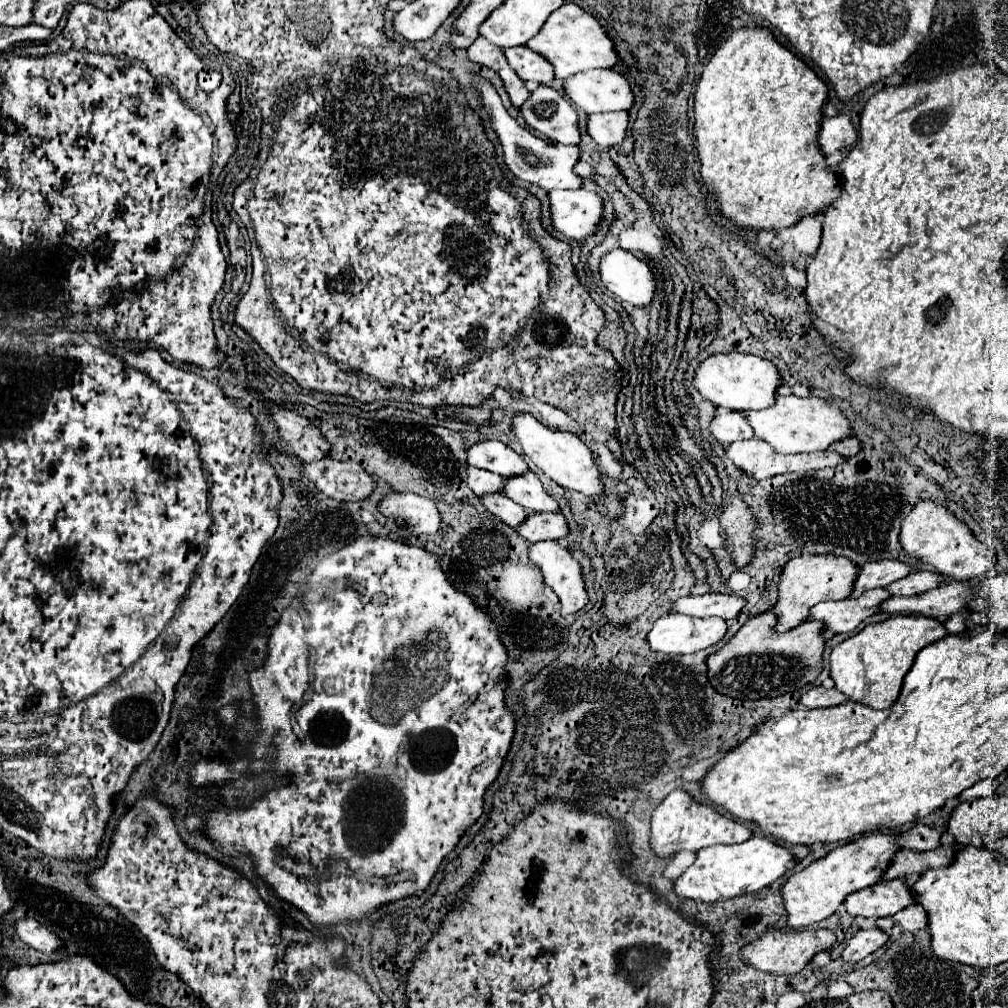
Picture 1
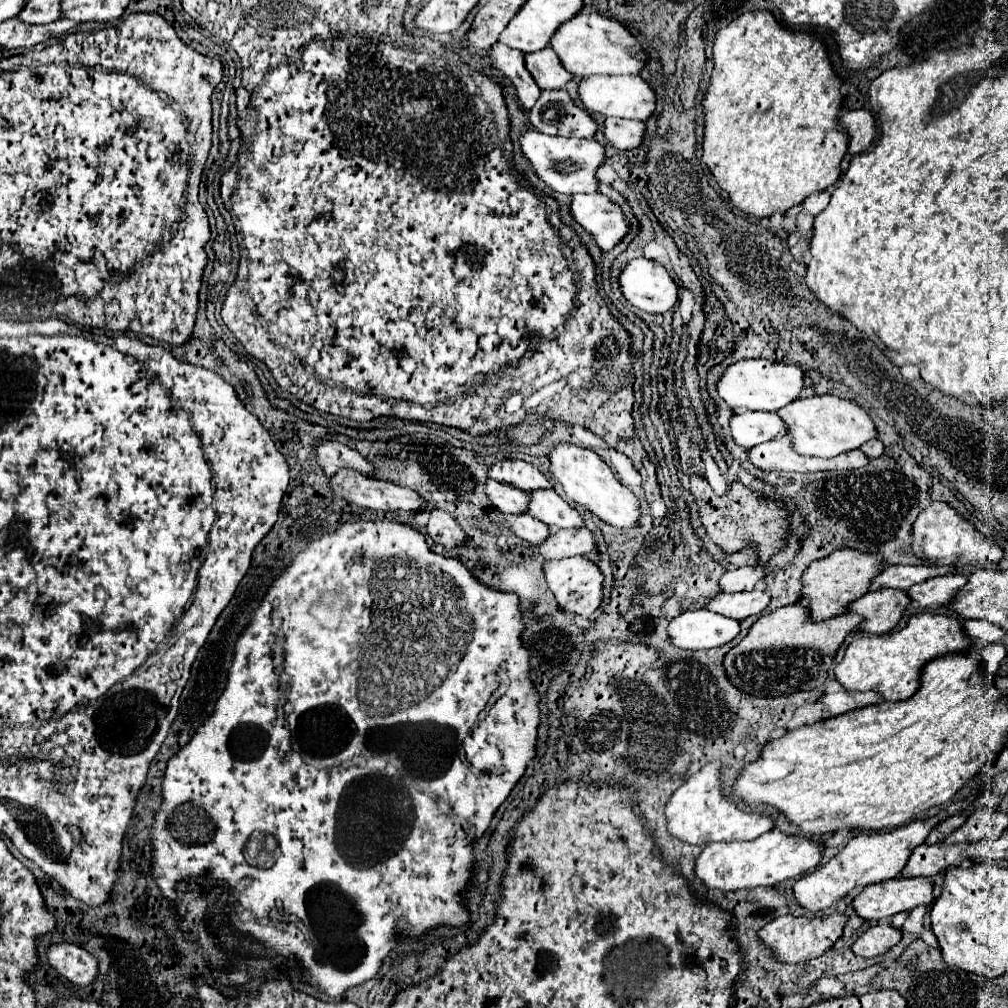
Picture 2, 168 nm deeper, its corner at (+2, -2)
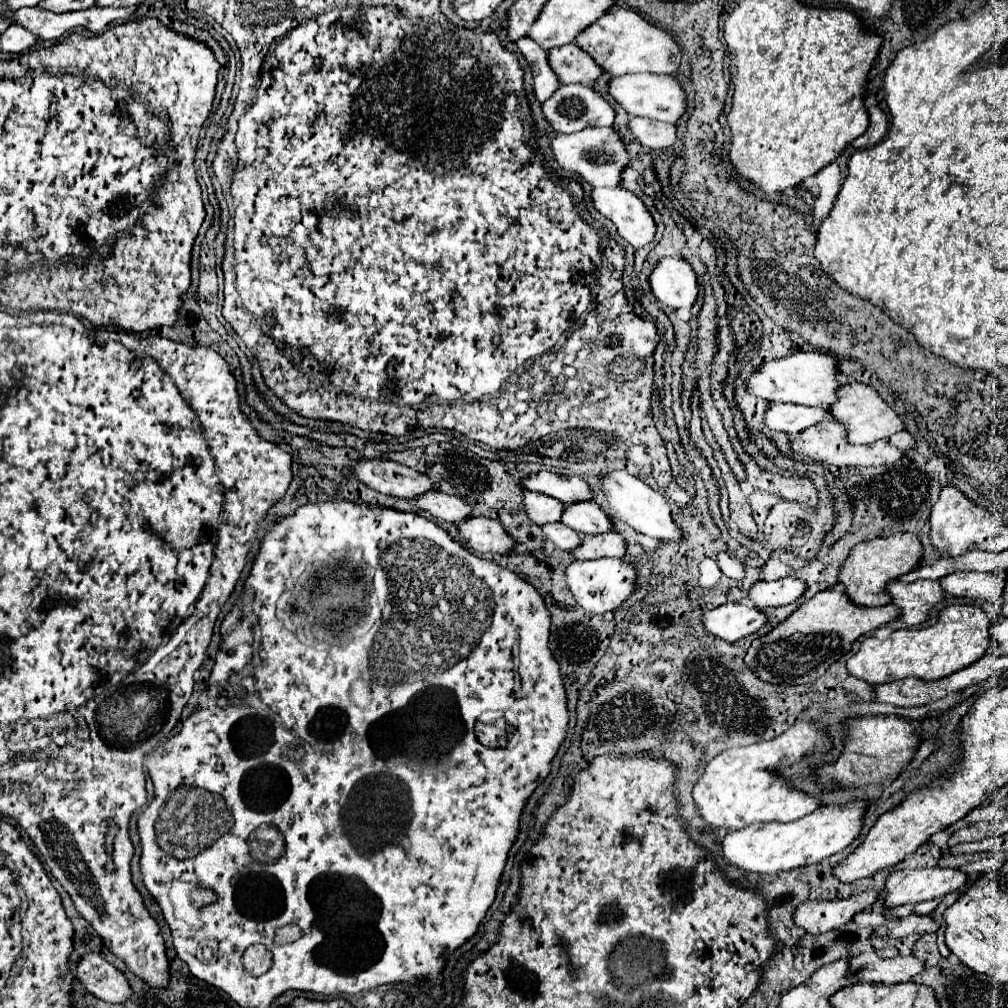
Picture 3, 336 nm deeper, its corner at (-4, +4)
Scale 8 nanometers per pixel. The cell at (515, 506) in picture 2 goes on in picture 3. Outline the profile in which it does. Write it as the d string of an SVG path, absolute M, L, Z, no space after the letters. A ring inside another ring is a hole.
M523 491L523 507L527 517L537 523L537 525L545 525L545 523L555 523L561 519L563 507L565 503L561 503L559 499L553 499L549 495L541 495L537 491Z

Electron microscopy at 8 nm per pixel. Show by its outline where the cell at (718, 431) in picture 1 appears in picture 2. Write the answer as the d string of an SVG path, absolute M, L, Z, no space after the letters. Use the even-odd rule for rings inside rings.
M745 411L731 419L731 437L741 447L751 449L753 445L775 439L779 433L787 433L787 425L777 413Z

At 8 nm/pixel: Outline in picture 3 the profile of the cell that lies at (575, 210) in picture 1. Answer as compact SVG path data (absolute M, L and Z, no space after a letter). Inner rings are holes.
M609 187L609 189L593 189L591 199L595 209L615 223L619 235L633 247L643 247L653 241L655 237L655 223L649 211L645 209L643 201L623 189L623 187Z

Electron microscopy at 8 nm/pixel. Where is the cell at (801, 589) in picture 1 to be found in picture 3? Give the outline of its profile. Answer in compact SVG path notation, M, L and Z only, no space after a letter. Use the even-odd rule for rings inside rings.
M899 533L885 539L873 539L857 543L857 547L849 551L845 565L839 567L837 579L839 585L845 587L845 593L851 599L851 603L863 607L879 607L891 601L891 597L885 593L885 583L913 571L919 565L919 559L921 559L921 543L913 533Z

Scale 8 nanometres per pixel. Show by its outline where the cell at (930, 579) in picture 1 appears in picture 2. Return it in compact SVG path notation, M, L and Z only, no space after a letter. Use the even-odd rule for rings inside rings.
M961 573L943 575L943 577L923 581L921 585L913 585L907 593L913 601L919 601L919 605L923 607L931 607L931 605L941 607L951 603L965 583L967 583L967 577Z

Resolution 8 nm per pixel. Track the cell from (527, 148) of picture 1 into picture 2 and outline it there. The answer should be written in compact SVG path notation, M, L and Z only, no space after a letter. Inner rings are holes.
M529 129L521 137L523 155L531 161L535 173L553 189L559 193L595 193L599 187L599 181L595 177L597 169L605 161L605 149L595 139L573 139L573 137L551 137L543 135L535 129Z

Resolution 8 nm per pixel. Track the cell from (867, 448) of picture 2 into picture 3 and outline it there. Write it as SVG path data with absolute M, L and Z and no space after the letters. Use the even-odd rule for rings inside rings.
M901 431L901 433L895 433L895 435L891 435L889 439L887 439L887 443L891 443L893 447L897 447L897 449L901 449L901 451L905 451L905 449L909 449L909 447L913 447L913 437L907 433L907 431Z

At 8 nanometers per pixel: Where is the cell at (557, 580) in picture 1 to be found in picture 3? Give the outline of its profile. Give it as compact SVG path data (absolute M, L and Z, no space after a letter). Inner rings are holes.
M595 559L595 561L573 561L567 569L567 587L573 593L573 599L579 607L589 613L603 615L617 609L633 591L635 591L635 569L623 559Z

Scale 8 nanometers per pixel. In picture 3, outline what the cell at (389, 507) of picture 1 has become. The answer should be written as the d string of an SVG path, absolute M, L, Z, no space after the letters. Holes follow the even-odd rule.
M487 517L465 519L465 523L455 523L461 541L477 553L507 553L513 547L511 535L501 527L499 521Z

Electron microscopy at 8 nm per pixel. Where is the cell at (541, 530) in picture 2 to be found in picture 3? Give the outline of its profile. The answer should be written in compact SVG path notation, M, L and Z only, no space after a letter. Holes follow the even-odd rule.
M547 523L547 525L541 525L541 531L543 531L543 535L547 537L547 539L551 539L559 549L563 549L563 551L569 551L569 549L573 549L573 547L577 547L579 545L579 535L577 535L577 531L573 531L573 529L569 529L569 527L565 527L563 523Z

